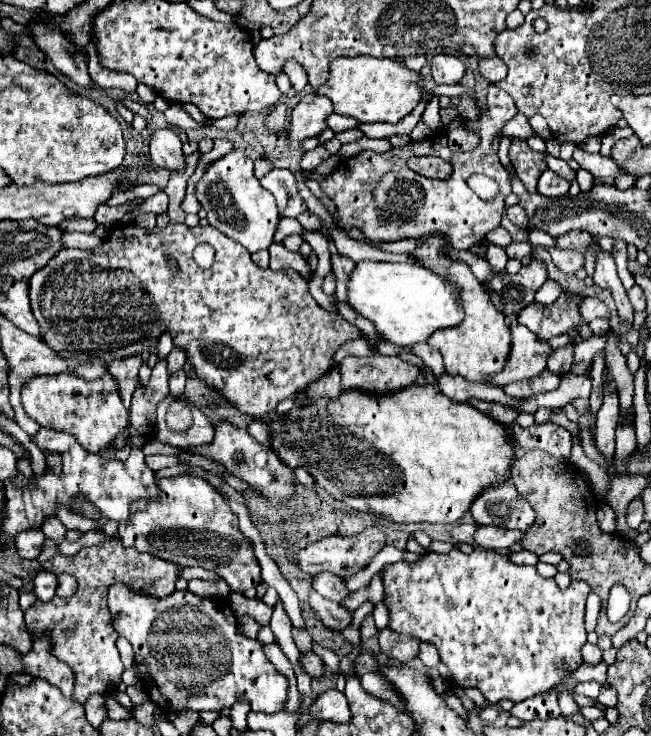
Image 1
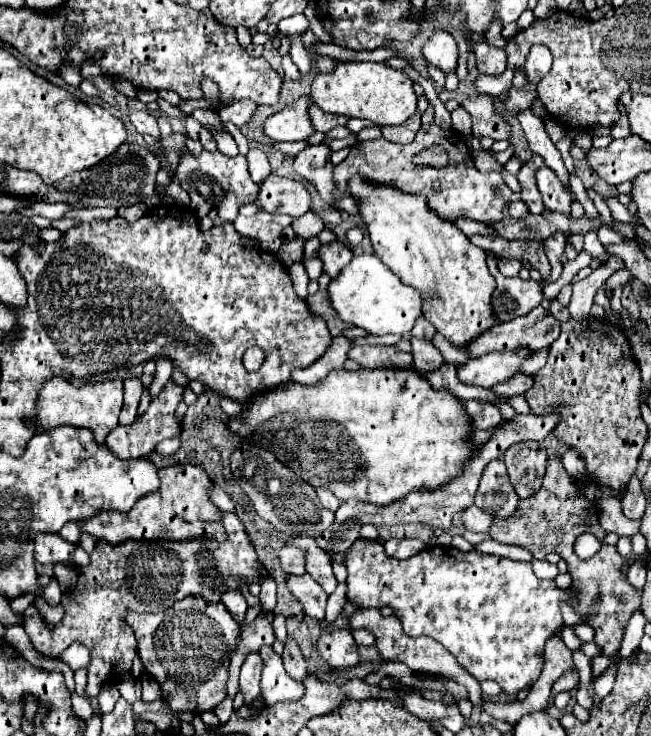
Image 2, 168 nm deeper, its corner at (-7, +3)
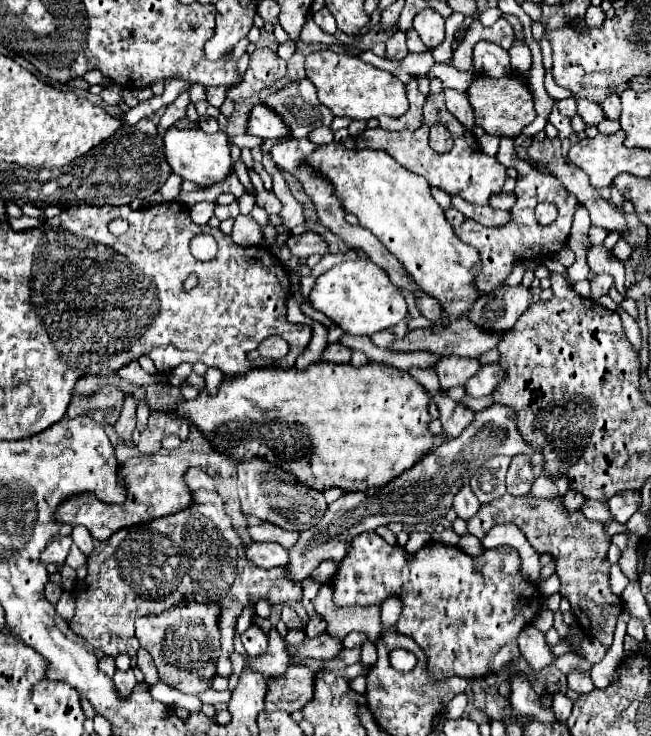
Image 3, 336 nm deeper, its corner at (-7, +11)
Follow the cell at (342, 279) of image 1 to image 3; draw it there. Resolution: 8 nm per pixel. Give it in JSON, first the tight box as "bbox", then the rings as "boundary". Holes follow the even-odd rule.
{"bbox":[287,231,331,259],"boundary":[[[307,231],[303,235],[289,235],[287,245],[289,245],[291,253],[299,259],[307,259],[309,255],[315,255],[315,253],[319,253],[319,255],[331,253],[325,239],[313,231]]]}

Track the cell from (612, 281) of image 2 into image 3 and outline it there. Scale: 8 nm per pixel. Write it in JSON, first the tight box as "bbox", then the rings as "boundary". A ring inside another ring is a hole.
{"bbox":[590,274,614,300],"boundary":[[[599,274],[595,279],[590,281],[592,297],[598,300],[601,295],[608,294],[613,287],[614,282],[612,276],[608,274]]]}

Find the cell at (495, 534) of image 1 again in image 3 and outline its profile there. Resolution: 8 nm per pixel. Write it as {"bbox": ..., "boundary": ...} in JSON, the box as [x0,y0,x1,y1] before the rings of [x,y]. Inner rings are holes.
{"bbox":[453,485,481,521],"boundary":[[[465,485],[453,499],[453,509],[455,509],[457,517],[461,517],[465,521],[469,521],[469,517],[473,517],[479,507],[481,507],[481,503],[477,501],[477,497],[473,495],[469,485]]]}

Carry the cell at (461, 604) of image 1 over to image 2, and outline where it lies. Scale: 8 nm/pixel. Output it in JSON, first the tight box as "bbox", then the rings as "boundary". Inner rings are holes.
{"bbox":[345,537,571,693],"boundary":[[[359,537],[359,539],[349,547],[349,551],[347,551],[347,555],[345,555],[345,567],[347,567],[347,571],[349,571],[349,577],[347,577],[347,601],[349,601],[349,603],[355,603],[355,605],[361,607],[361,609],[391,605],[391,607],[395,609],[395,615],[401,619],[401,625],[403,625],[403,629],[405,629],[407,635],[427,635],[427,637],[433,637],[433,639],[439,641],[439,643],[457,659],[457,663],[459,663],[467,673],[471,673],[477,681],[487,681],[487,679],[497,681],[505,693],[519,693],[521,689],[533,685],[533,683],[539,679],[541,667],[543,667],[543,659],[541,659],[541,657],[543,657],[545,641],[547,641],[549,637],[553,637],[553,635],[561,629],[559,603],[561,603],[561,601],[569,603],[569,599],[571,599],[569,591],[567,591],[567,589],[557,589],[553,581],[541,581],[541,583],[539,583],[539,579],[535,577],[531,565],[525,563],[525,561],[513,561],[513,559],[509,559],[509,557],[485,555],[485,553],[479,553],[479,551],[463,553],[463,551],[459,551],[459,549],[455,549],[455,547],[439,547],[439,545],[435,545],[435,547],[423,549],[421,553],[417,553],[417,555],[413,555],[413,557],[409,557],[409,559],[399,561],[399,559],[393,559],[393,557],[389,557],[389,555],[385,553],[383,543]]]}

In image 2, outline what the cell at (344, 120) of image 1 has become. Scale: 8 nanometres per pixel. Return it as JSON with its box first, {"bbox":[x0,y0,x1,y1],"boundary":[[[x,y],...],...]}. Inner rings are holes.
{"bbox":[307,103,347,133],"boundary":[[[315,103],[309,105],[307,113],[309,113],[309,119],[313,123],[313,129],[319,131],[319,133],[327,133],[327,131],[331,131],[337,125],[345,125],[347,123],[347,117],[337,117],[333,113],[325,113]]]}

